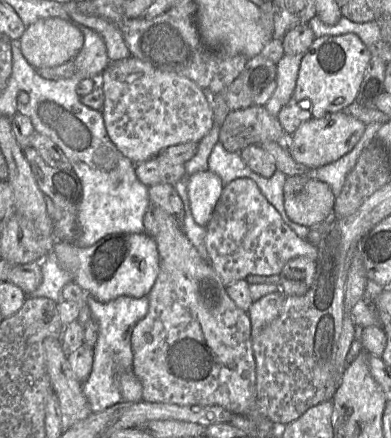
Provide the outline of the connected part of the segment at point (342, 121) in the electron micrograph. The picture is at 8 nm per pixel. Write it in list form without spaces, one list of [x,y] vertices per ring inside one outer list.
[[[338,111],[303,122],[292,135],[292,158],[309,169],[332,163],[351,151],[365,132],[366,125],[344,111]]]

